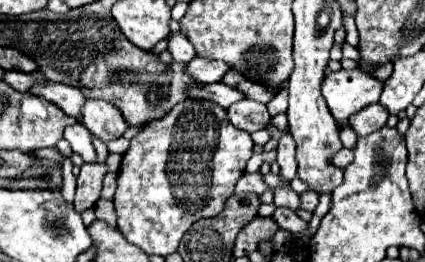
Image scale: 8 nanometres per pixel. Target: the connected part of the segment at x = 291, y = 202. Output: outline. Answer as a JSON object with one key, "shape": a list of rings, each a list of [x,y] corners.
{"shape":[[[284,181],[284,185],[276,189],[276,193],[274,193],[274,205],[276,205],[276,207],[288,207],[288,209],[292,209],[292,211],[298,211],[298,209],[300,209],[298,193],[294,193],[294,191],[290,189],[290,183]]]}

